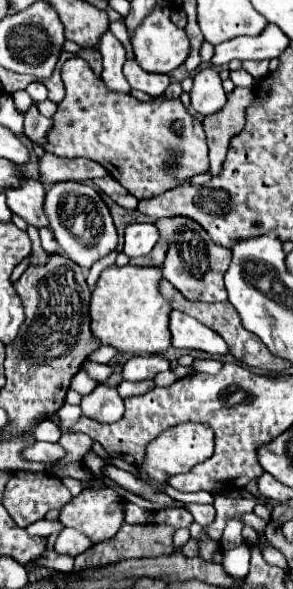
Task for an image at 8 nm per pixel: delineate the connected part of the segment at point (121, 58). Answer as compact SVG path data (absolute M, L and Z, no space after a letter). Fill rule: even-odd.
M107 32L101 38L99 52L103 56L103 72L101 72L103 82L111 90L130 92L131 88L122 72L123 64L125 64L125 48L121 46L121 42L111 32Z

